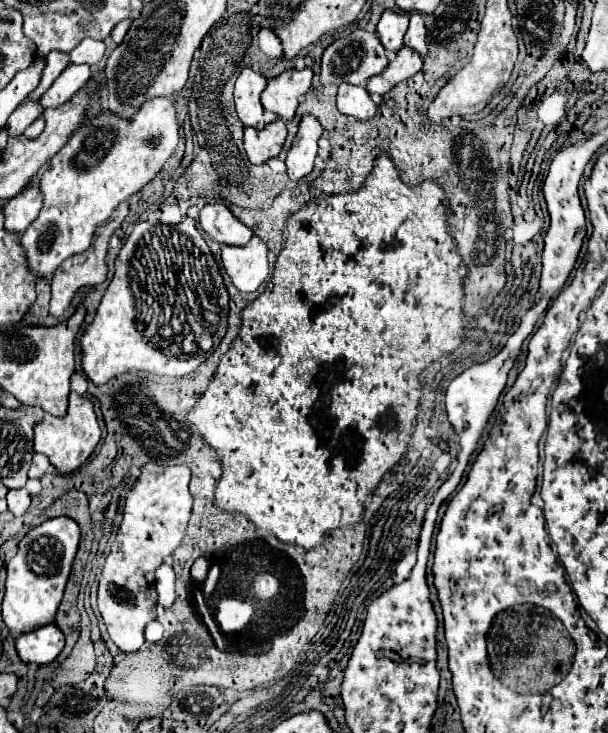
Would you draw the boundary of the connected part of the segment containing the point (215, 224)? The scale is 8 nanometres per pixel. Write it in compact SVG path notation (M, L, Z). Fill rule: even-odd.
M206 204L200 210L199 222L202 230L218 244L244 246L252 238L252 230L244 226L224 204Z

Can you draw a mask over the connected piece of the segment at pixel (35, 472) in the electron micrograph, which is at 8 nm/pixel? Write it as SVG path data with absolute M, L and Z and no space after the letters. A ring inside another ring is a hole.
M34 454L32 466L28 470L28 478L40 478L40 476L44 476L46 470L48 470L48 466L50 466L50 462L48 462L48 458L44 454Z

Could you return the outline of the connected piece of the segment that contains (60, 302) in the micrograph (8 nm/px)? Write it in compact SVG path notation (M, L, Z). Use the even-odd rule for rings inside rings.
M112 218L108 220L106 224L98 226L96 232L94 232L94 240L92 240L92 246L82 252L82 254L74 254L72 258L68 258L66 262L62 262L58 266L58 270L52 274L52 298L50 298L50 314L52 316L62 316L64 310L68 308L74 292L82 286L88 286L88 284L102 284L108 276L108 266L106 266L106 252L108 252L108 240L110 236L114 234L114 230L118 228L118 222Z

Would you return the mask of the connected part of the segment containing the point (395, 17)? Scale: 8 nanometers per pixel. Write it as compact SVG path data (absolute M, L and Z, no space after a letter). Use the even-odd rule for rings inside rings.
M386 10L376 26L376 34L380 42L386 46L386 50L398 52L404 46L402 38L406 34L406 28L408 28L408 14Z

